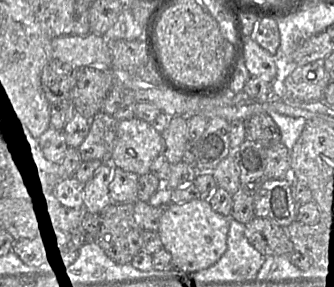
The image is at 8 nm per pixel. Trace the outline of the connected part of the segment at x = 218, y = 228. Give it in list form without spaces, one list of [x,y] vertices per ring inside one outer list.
[[[195,198],[165,206],[157,231],[162,247],[172,256],[175,268],[198,271],[212,266],[225,253],[229,223],[230,217],[213,210],[208,198]]]

